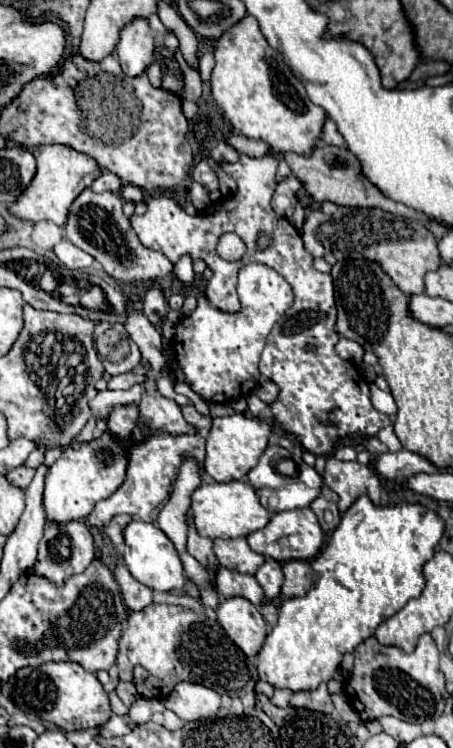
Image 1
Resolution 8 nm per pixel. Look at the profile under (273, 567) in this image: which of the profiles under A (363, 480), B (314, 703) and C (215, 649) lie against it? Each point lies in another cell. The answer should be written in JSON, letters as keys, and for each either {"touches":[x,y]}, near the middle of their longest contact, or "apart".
{"A":"apart","B":"apart","C":"apart"}

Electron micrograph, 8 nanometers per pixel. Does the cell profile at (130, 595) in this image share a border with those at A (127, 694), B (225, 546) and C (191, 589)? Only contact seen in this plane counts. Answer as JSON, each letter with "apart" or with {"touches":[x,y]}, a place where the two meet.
{"A":"apart","B":"apart","C":"apart"}

